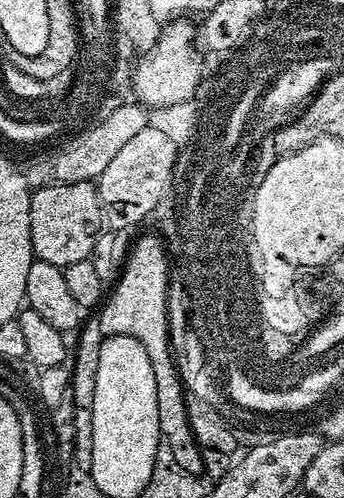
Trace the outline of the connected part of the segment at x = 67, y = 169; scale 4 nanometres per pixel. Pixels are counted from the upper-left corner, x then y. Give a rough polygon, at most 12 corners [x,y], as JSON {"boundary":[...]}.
{"boundary":[[139,105],[33,168],[37,187],[92,182],[146,129]]}

